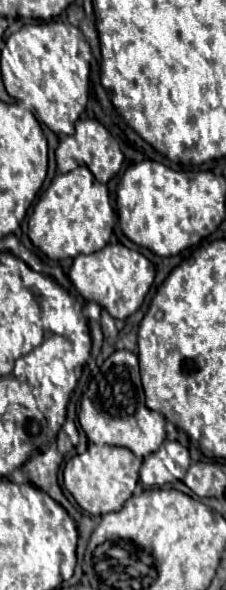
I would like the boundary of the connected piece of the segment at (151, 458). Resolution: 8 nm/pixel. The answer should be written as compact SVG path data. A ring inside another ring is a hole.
M166 440L157 452L143 458L139 480L148 488L165 486L183 479L189 464L187 448L177 441Z

